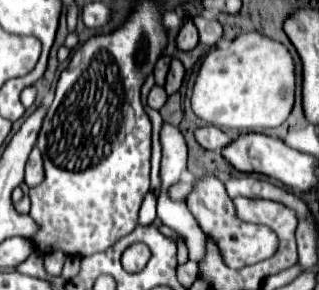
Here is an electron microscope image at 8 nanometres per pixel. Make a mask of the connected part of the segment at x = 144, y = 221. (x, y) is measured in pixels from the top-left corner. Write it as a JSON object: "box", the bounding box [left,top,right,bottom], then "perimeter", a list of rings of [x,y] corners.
{"box":[139,191,157,225],"perimeter":[[[149,191],[145,195],[141,211],[139,211],[139,225],[151,225],[151,223],[155,223],[155,203],[157,203],[157,197],[153,195],[153,191]]]}

